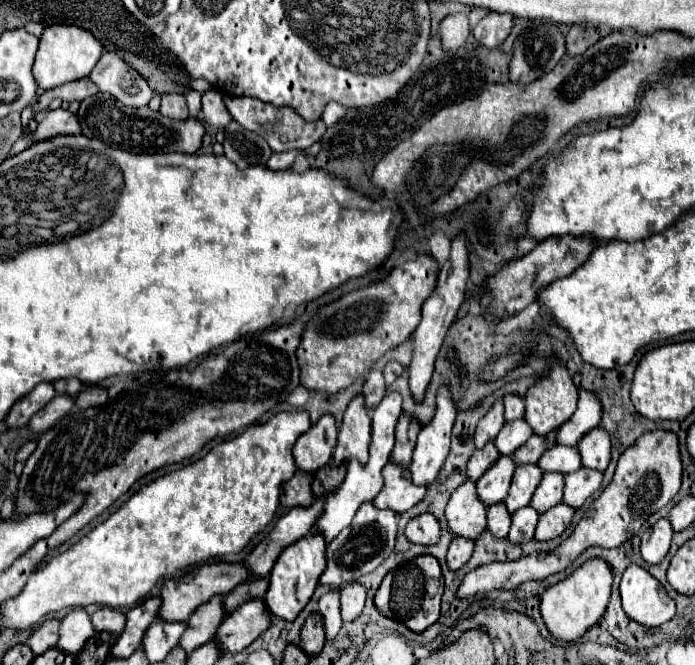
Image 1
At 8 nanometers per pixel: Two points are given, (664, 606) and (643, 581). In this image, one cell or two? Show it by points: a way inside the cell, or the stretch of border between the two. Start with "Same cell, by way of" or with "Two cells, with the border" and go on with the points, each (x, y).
Same cell, by way of (662, 606)

